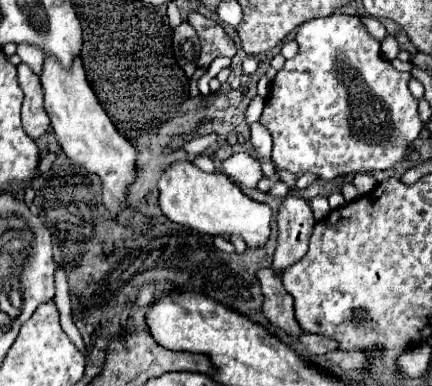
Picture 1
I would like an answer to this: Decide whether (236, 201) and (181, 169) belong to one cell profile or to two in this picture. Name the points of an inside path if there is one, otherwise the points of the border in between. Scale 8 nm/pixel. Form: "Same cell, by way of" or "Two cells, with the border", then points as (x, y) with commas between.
Same cell, by way of (185, 165)

